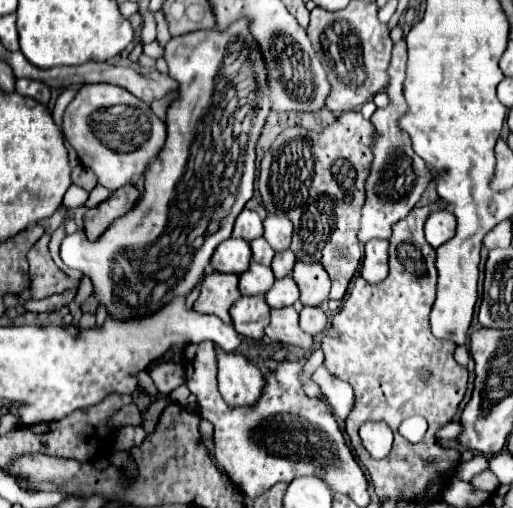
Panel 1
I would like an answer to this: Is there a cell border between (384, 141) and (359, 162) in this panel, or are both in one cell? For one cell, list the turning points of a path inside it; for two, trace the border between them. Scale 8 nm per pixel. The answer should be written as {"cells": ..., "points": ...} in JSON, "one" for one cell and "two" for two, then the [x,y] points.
{"cells":"two","points":[[360,217],[361,208],[365,201],[364,183],[369,175],[373,161],[371,144],[375,137],[375,127],[371,124],[370,119]]}

